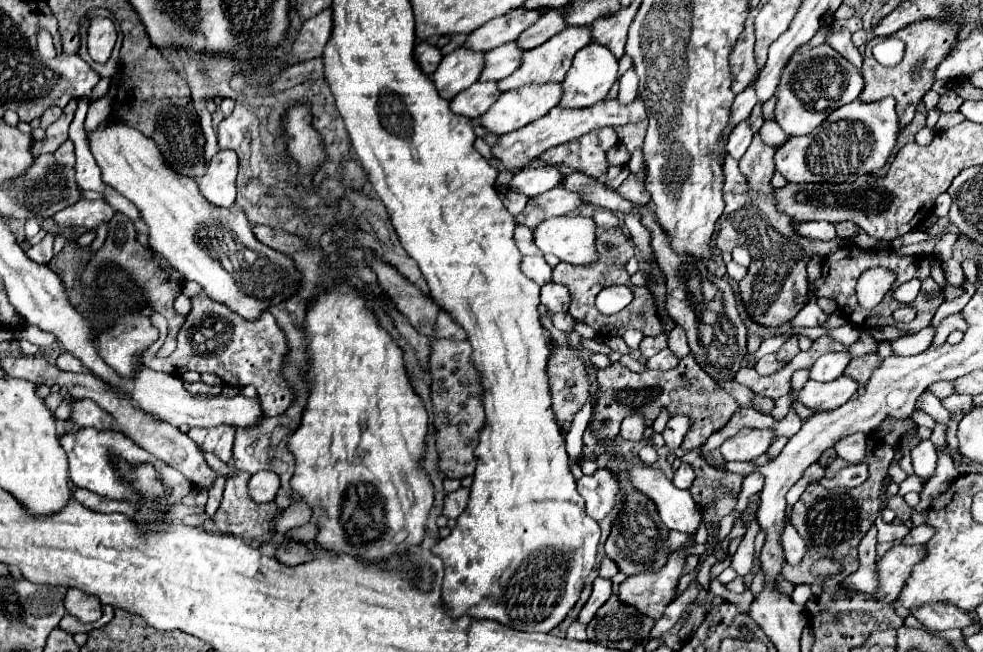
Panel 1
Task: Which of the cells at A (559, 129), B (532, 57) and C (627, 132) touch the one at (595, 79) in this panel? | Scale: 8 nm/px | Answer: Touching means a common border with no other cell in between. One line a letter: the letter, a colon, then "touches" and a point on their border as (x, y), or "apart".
A: touches (580, 108)
B: touches (572, 58)
C: apart

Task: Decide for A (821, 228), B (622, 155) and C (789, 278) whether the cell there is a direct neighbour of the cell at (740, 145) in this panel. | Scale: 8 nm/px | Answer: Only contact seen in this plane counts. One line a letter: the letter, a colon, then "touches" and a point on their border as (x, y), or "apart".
A: apart
B: apart
C: touches (747, 148)

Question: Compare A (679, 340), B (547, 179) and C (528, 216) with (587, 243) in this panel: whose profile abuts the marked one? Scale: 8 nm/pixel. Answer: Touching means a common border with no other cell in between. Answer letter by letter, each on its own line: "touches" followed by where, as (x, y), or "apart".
A: apart
B: apart
C: touches (552, 216)

